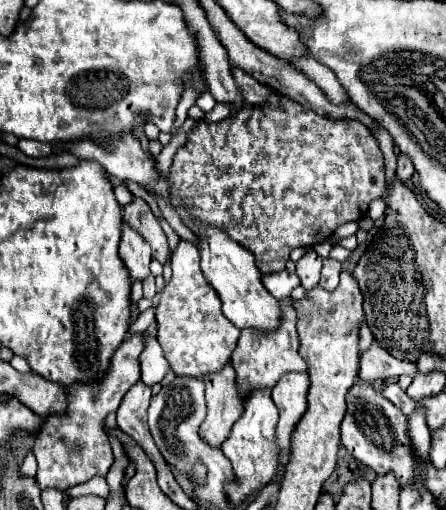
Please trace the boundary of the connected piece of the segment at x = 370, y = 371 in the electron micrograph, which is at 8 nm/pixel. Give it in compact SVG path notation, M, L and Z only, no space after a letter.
M372 342L372 346L360 354L360 366L358 366L358 378L376 382L376 380L394 380L402 374L416 376L416 366L410 360L400 360L392 356L382 344Z

